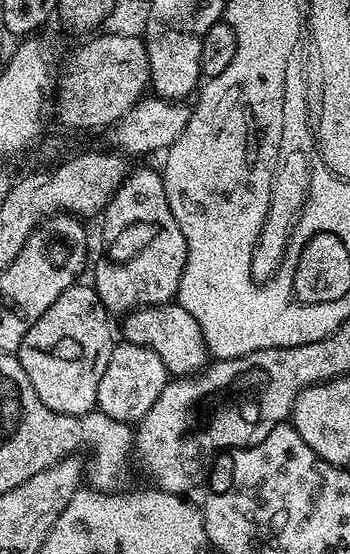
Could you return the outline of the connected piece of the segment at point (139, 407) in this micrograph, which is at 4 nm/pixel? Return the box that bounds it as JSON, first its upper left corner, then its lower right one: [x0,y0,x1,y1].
[95,342,168,422]

